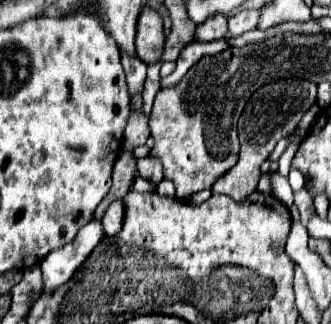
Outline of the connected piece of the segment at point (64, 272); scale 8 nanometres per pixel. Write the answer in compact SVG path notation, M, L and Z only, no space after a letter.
M90 221L88 225L84 225L78 231L74 241L70 241L66 247L50 251L40 261L44 293L54 293L54 289L58 289L66 281L70 281L70 277L74 277L78 267L96 249L96 245L102 241L102 237L104 237L102 221Z

